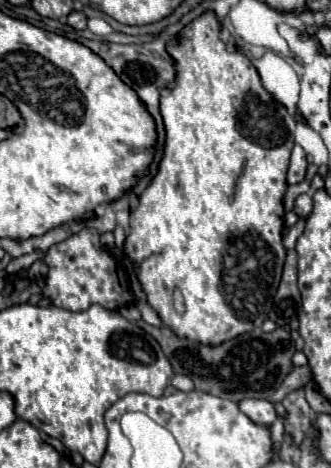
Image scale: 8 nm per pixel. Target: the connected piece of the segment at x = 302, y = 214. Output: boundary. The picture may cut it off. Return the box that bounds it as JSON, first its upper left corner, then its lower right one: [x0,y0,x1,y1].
[295,195,313,219]

